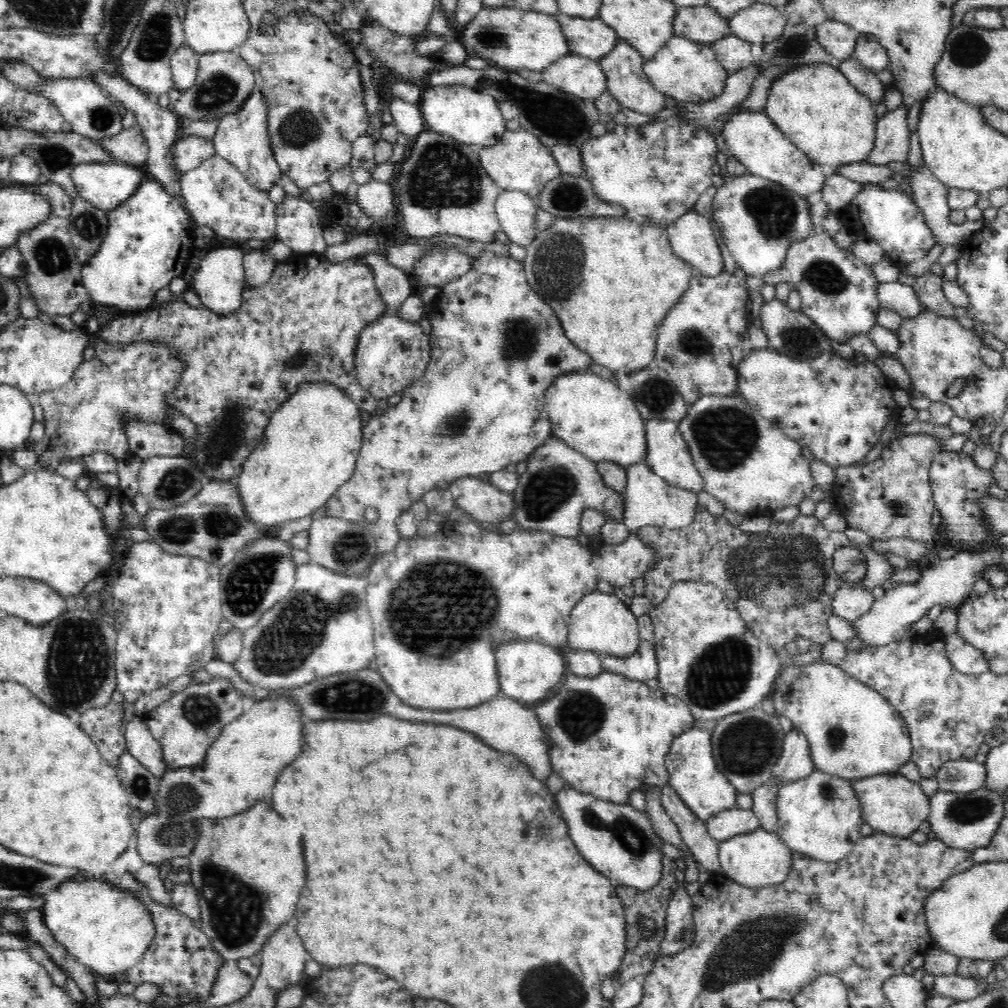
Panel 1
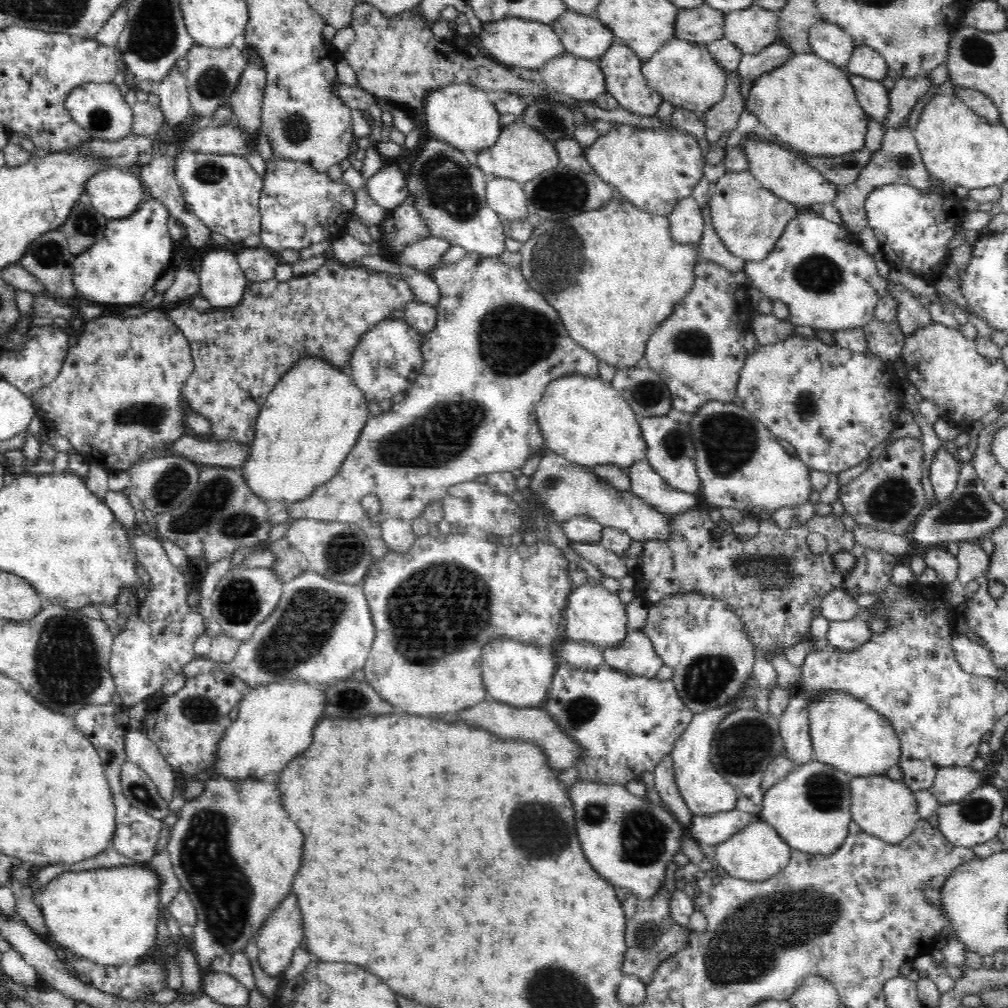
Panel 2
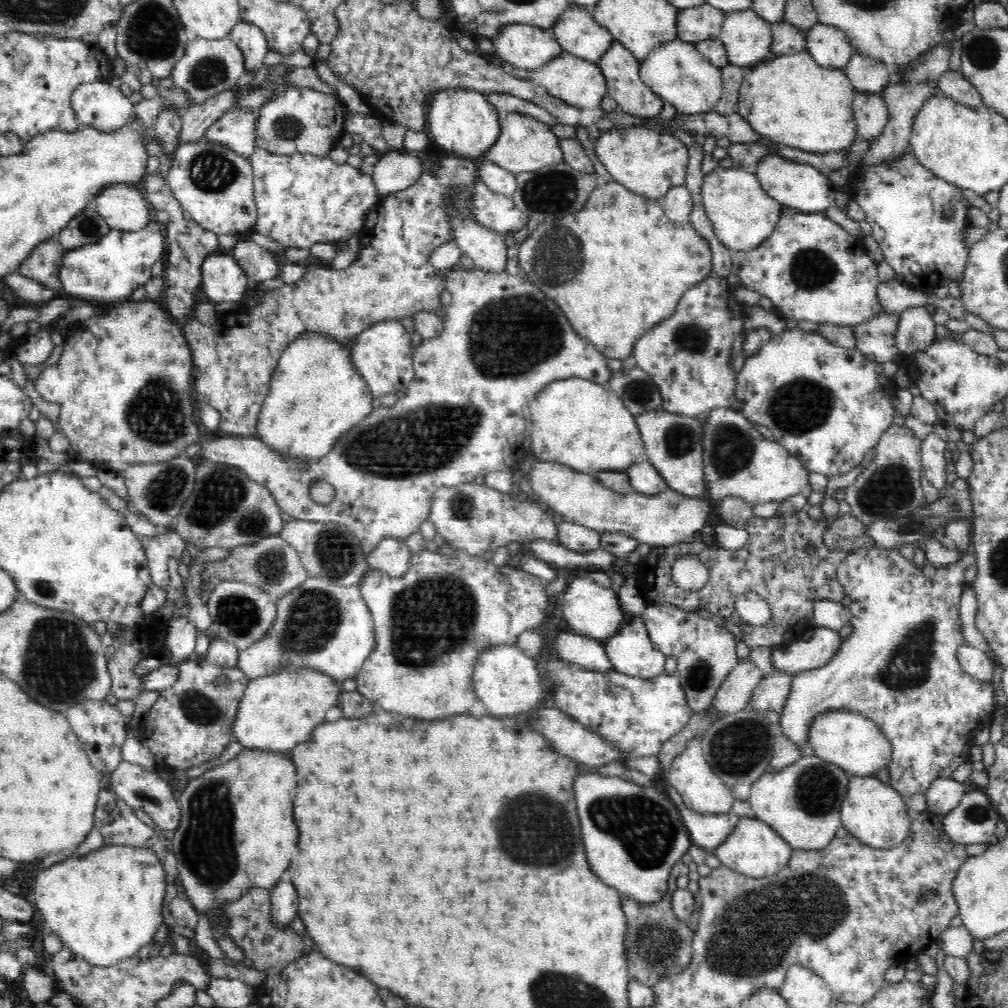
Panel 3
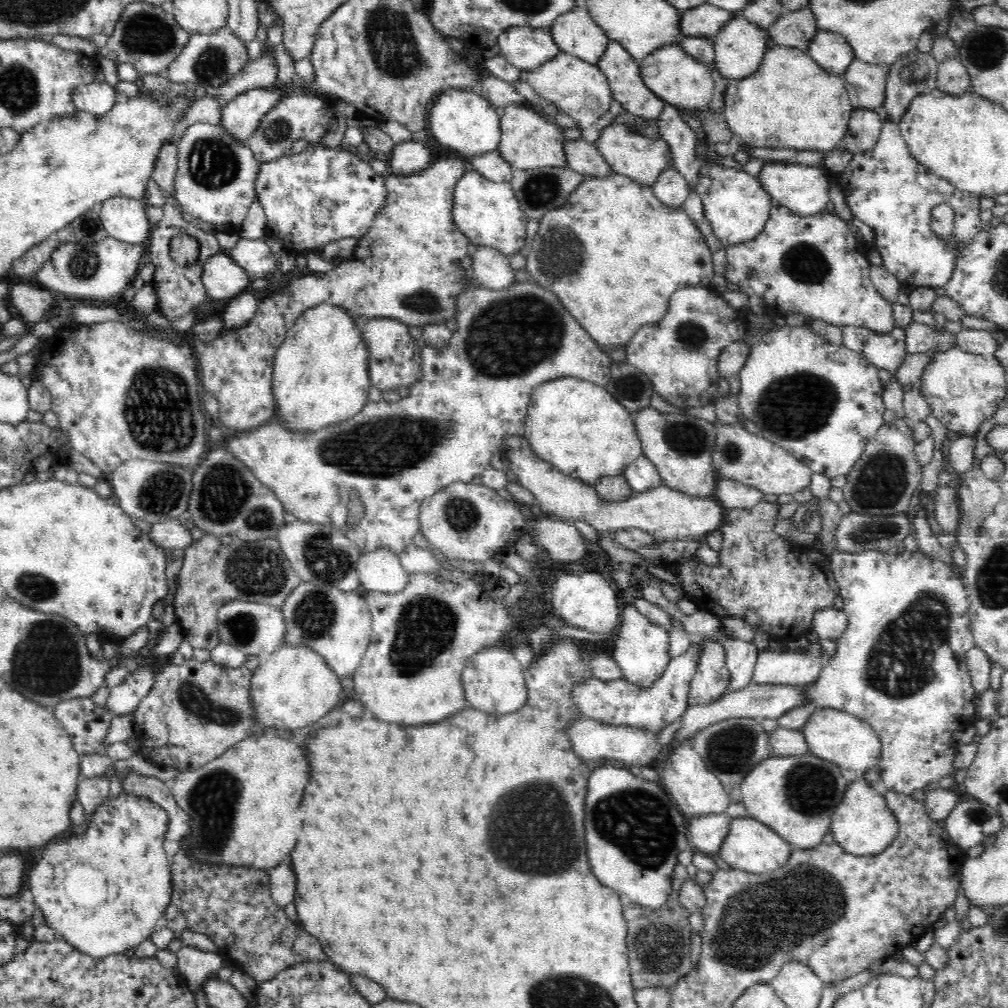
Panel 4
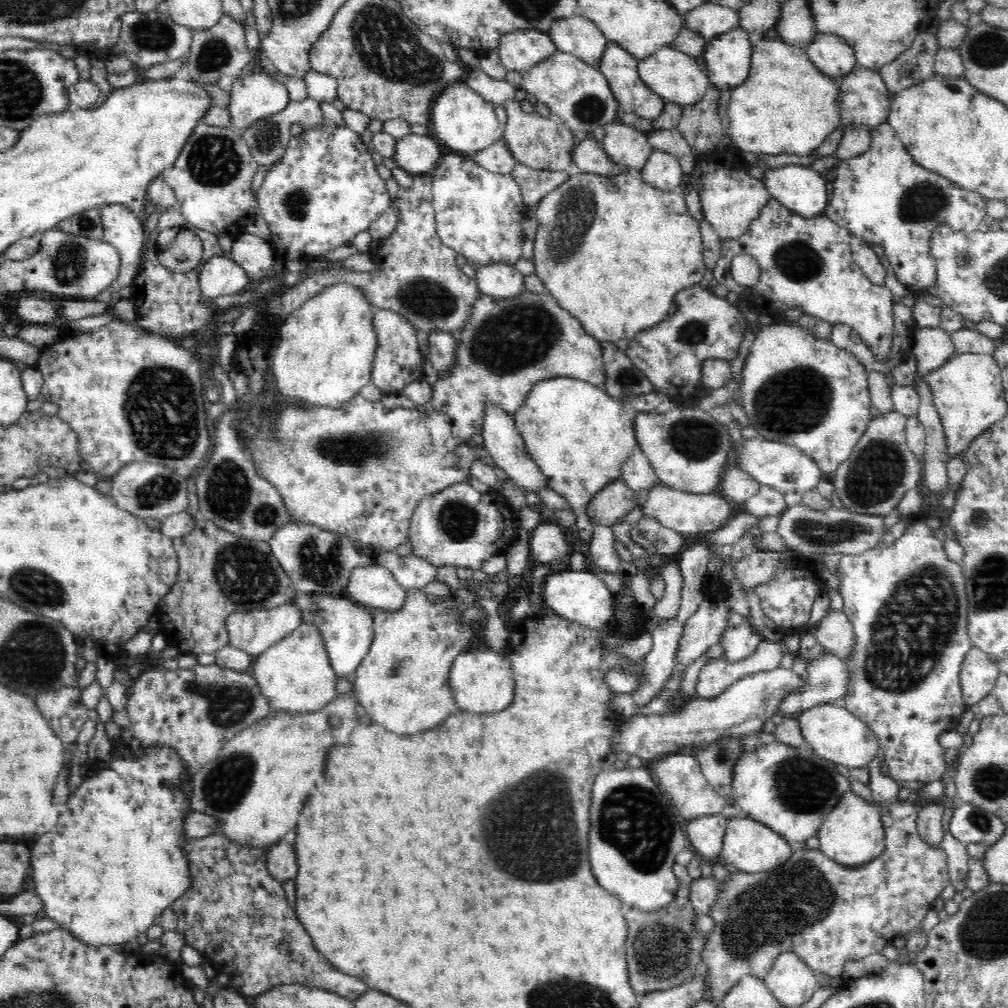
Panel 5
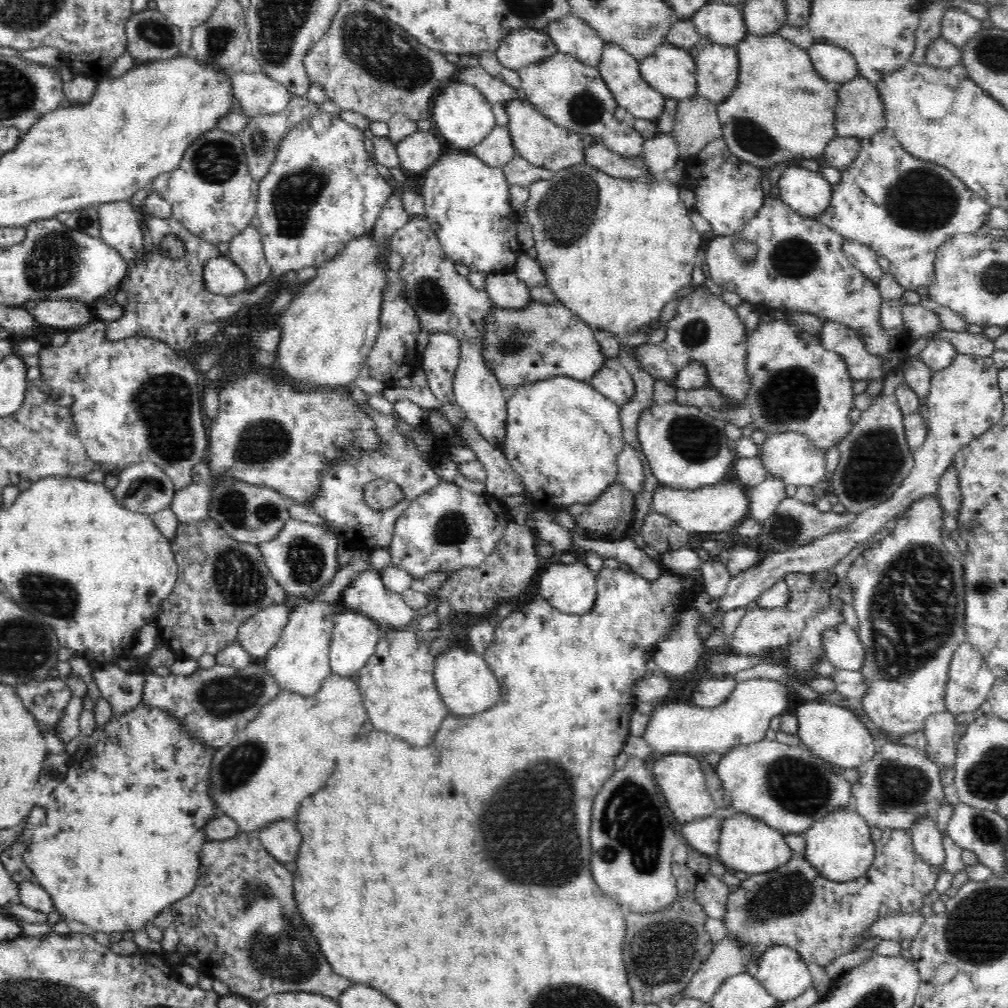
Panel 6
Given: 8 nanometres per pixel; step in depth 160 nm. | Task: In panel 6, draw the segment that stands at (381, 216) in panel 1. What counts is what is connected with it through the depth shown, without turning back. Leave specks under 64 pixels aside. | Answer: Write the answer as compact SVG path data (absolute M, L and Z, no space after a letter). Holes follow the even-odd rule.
M417 130L396 145L400 166L408 174L421 176L444 155L444 145L431 131Z

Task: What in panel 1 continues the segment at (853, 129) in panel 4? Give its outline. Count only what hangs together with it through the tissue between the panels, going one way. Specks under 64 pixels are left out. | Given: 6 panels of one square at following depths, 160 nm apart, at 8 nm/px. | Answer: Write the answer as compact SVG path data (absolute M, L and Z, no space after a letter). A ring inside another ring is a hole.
M853 57L835 63L835 65L852 85L860 91L860 94L870 99L874 104L883 100L886 85L876 77L876 72L862 66Z

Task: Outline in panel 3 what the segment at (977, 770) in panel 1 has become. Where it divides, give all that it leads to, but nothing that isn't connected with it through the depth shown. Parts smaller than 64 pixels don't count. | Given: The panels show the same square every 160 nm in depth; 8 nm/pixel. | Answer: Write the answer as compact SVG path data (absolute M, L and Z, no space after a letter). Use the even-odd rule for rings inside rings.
M948 777L934 780L924 795L927 808L938 815L956 808L965 794L966 786Z

